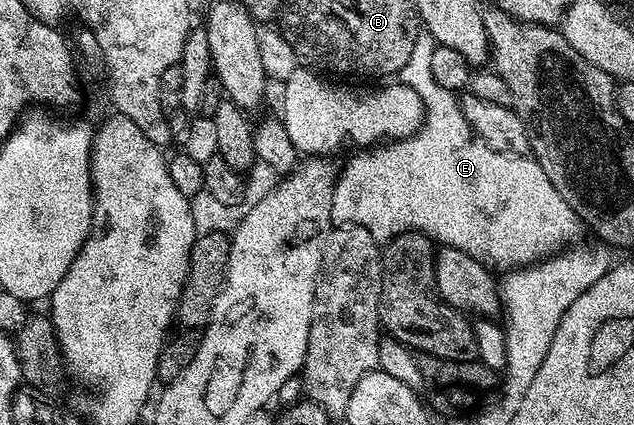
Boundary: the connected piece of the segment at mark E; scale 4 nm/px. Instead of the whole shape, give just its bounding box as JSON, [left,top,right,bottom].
[331,29,583,269]

